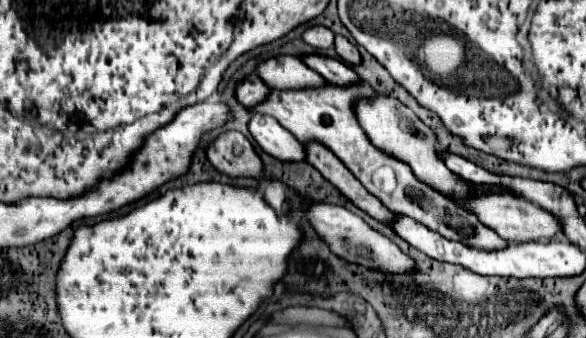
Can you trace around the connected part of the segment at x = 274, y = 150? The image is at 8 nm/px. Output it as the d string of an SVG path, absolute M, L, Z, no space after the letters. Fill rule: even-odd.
M252 114L248 130L258 146L278 160L304 160L304 146L272 116Z

